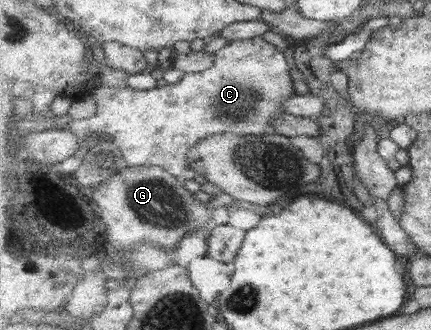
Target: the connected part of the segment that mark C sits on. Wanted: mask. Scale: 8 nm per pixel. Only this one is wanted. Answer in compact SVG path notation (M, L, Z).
M262 37L229 42L218 50L213 65L204 72L185 73L176 84L162 88L136 90L127 86L111 87L101 85L94 88L91 95L96 100L99 111L89 119L73 119L67 128L83 137L100 132L125 155L127 167L154 165L162 167L180 180L192 180L197 172L187 159L188 151L210 135L229 133L232 135L263 135L272 132L271 122L283 112L285 100L294 95L294 84L290 76L288 60L282 52L268 44Z

